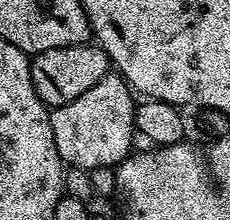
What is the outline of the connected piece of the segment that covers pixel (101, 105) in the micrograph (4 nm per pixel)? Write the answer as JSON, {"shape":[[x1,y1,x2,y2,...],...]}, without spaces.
{"shape":[[111,72,100,80,100,84,92,84,84,96,76,96,63,106,55,106,50,110,50,123,52,124,52,140,56,140,56,152,62,157,67,167,75,166,82,172,92,169,104,168,105,166,117,167,118,163,129,158,132,153,136,131,134,128,134,107,136,105,135,91,130,89,126,79,117,72]]}

